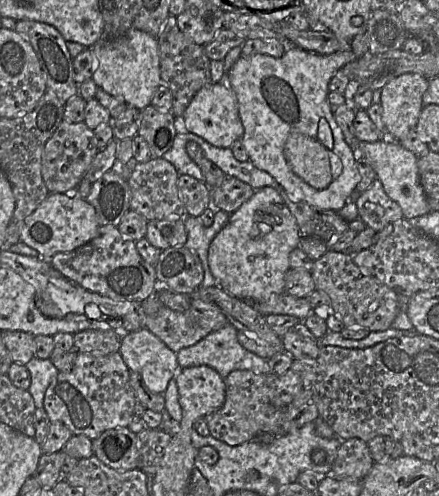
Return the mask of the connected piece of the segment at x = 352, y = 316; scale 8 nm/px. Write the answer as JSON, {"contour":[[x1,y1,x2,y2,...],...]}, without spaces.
{"contour":[[329,249,314,261,311,274,316,289,324,291,330,297,330,311,339,315,345,326,364,327,370,332,391,328,399,311,398,294,374,277,365,274,354,263,353,255]]}

